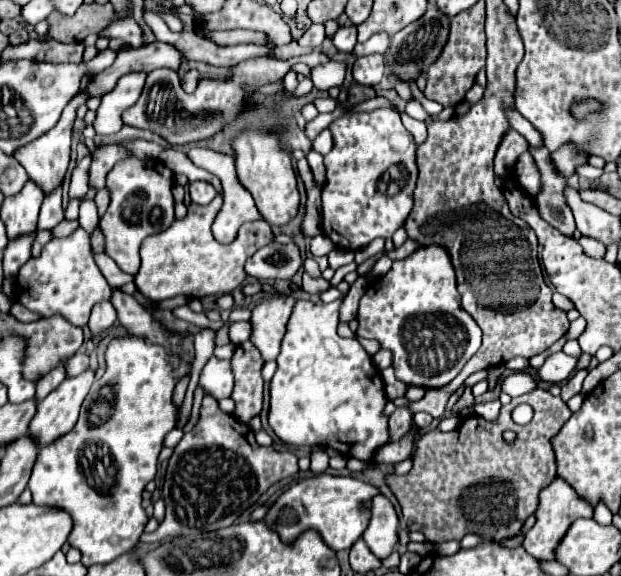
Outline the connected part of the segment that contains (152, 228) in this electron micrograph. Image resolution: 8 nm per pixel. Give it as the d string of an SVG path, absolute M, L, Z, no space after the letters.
M132 157L120 161L108 173L106 181L116 181L116 187L110 189L110 205L100 221L100 227L106 235L106 255L110 255L124 273L138 273L138 249L142 239L172 225L172 177L172 169L168 169L162 161L151 158Z

